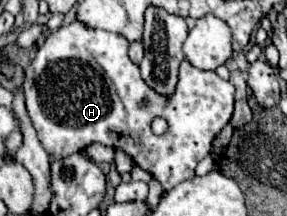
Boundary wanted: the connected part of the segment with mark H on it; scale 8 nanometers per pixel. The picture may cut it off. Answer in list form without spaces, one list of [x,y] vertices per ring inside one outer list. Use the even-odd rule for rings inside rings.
[[[80,21],[50,33],[26,69],[22,89],[26,95],[28,115],[48,155],[66,157],[86,149],[92,143],[110,145],[114,149],[126,151],[134,163],[152,173],[166,191],[194,177],[194,167],[210,153],[214,137],[234,113],[234,87],[230,81],[220,79],[214,71],[200,71],[184,61],[174,95],[160,97],[142,81],[140,69],[128,57],[128,41],[124,37],[100,29],[88,29]],[[154,117],[164,117],[168,121],[168,131],[156,141],[150,127]]]

